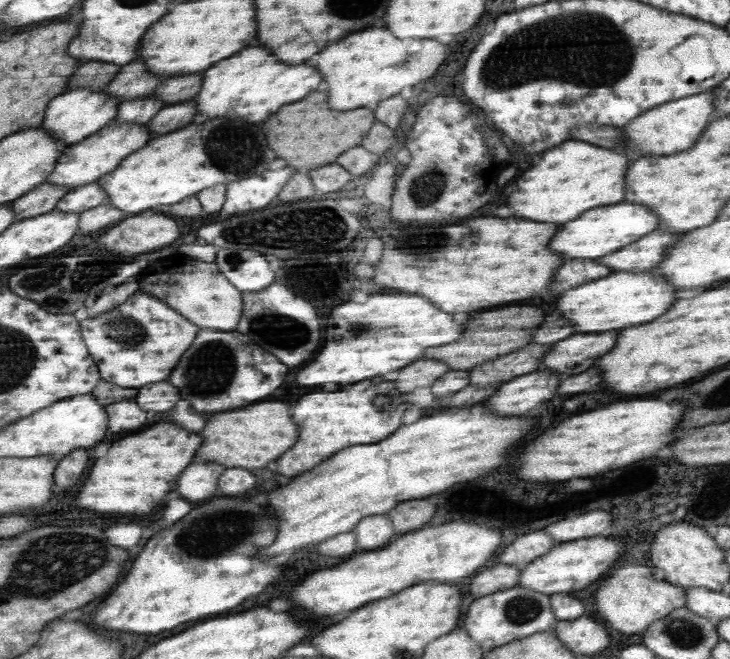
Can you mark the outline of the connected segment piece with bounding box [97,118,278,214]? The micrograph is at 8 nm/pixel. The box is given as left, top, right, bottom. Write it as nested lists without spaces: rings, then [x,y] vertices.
[[[240,118],[192,122],[176,132],[153,138],[97,182],[109,195],[109,203],[128,214],[138,214],[152,206],[176,204],[204,188],[229,184],[270,170],[272,162],[278,158],[266,146],[264,132],[260,128],[262,126],[243,122]]]

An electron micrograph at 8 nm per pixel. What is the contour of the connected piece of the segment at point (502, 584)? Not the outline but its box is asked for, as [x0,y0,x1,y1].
[468,564,522,599]

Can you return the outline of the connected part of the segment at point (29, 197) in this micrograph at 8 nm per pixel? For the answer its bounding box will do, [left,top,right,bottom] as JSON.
[12,184,68,222]

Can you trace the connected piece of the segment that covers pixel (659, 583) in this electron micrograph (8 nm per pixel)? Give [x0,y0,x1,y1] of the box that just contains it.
[594,562,688,634]

